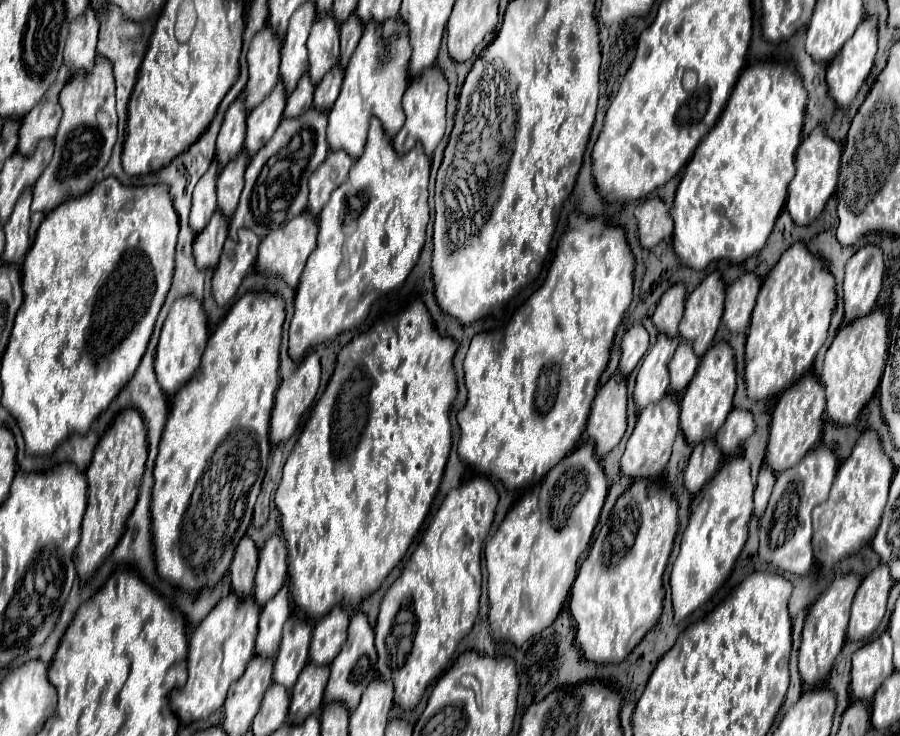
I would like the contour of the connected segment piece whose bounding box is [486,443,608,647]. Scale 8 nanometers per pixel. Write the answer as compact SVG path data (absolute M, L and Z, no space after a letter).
M590 443L574 449L560 461L540 485L526 493L504 517L496 535L486 543L486 569L488 569L488 599L490 599L490 631L494 641L510 641L516 647L524 645L532 635L544 631L558 617L566 595L578 571L578 559L588 547L594 527L598 523L608 481L602 465Z

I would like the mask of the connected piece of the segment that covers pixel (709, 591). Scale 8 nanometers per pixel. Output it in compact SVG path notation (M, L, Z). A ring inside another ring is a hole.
M736 457L716 473L706 485L704 497L696 511L690 515L690 523L682 537L680 553L672 565L670 587L674 603L674 621L680 623L704 601L708 601L718 587L728 579L736 557L740 555L748 537L748 519L752 515L754 485L750 479L750 463L744 457Z

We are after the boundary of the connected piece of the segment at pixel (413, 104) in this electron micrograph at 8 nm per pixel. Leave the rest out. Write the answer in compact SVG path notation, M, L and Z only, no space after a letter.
M430 67L418 79L410 81L410 85L404 93L404 101L402 101L404 113L406 113L406 123L398 131L398 135L392 139L396 153L404 155L416 143L422 143L424 153L428 153L428 157L432 157L432 153L438 147L438 143L444 135L444 129L446 129L446 91L448 91L448 83L438 67Z

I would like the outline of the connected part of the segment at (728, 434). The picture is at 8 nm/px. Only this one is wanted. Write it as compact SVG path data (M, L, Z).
M732 409L726 423L720 427L716 435L716 445L722 449L724 455L736 453L742 443L754 433L754 419L750 411Z

